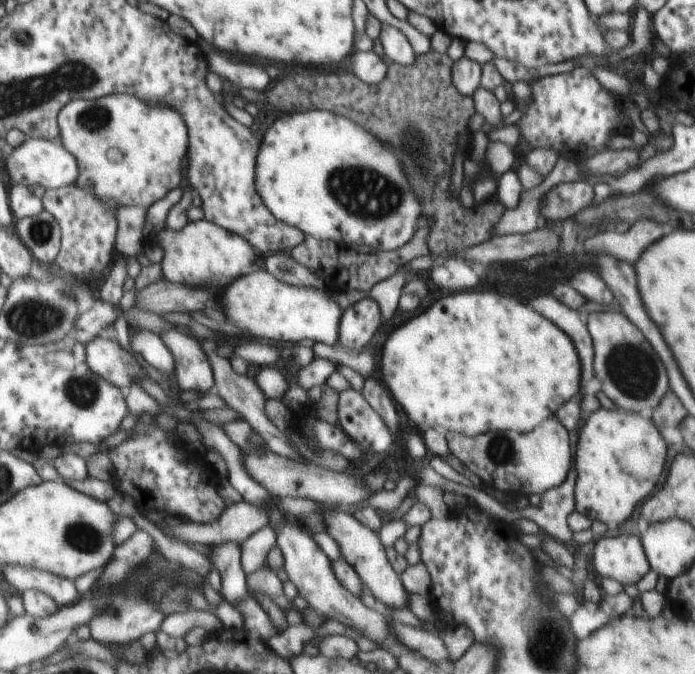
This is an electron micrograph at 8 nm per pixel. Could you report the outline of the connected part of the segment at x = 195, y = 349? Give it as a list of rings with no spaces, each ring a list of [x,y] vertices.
[[[171,328],[167,332],[161,332],[162,340],[168,347],[168,350],[175,356],[177,369],[175,374],[176,385],[183,390],[198,390],[202,392],[213,391],[214,379],[212,369],[206,356],[205,350],[200,346],[198,340],[194,337],[186,335],[177,328]]]

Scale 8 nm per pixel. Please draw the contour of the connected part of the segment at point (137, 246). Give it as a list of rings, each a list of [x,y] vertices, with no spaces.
[[[122,205],[117,209],[117,252],[128,257],[138,256],[143,247],[143,227],[149,207]]]

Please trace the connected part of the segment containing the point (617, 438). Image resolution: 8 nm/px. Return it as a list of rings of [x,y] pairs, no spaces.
[[[599,407],[584,419],[573,447],[572,468],[576,473],[573,496],[574,510],[590,521],[600,520],[607,528],[616,529],[635,512],[639,502],[653,492],[665,462],[665,442],[653,428],[650,417],[649,422],[645,418],[647,415],[639,412]]]

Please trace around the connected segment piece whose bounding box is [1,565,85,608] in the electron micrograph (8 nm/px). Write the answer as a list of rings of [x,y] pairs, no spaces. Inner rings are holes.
[[[1,567],[3,577],[20,594],[27,590],[39,590],[51,596],[60,608],[79,603],[85,595],[79,594],[73,580],[60,575],[24,567]]]

